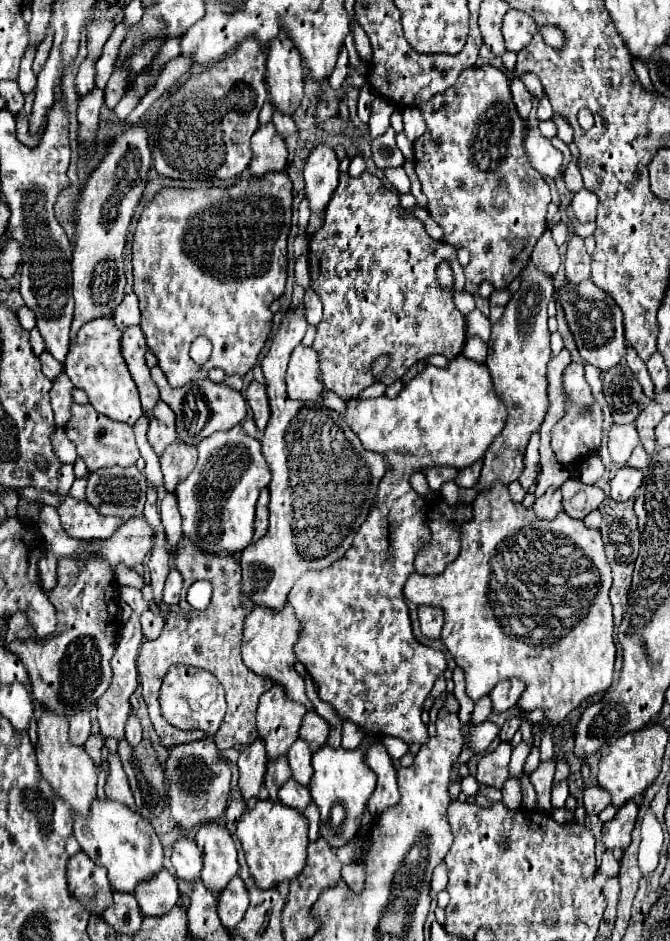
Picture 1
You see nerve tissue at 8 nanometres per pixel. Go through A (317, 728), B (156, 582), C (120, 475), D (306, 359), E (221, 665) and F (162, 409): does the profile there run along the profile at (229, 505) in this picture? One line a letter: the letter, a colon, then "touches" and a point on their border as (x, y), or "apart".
A: apart
B: apart
C: apart
D: apart
E: touches (208, 551)
F: apart

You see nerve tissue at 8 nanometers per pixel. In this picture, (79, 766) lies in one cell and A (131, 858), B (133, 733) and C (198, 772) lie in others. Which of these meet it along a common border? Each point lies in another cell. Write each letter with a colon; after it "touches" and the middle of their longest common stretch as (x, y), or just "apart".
A: touches (88, 808)
B: apart
C: apart

